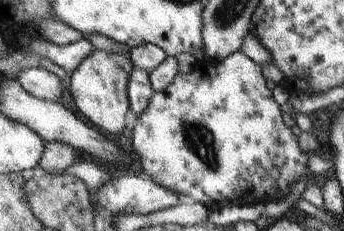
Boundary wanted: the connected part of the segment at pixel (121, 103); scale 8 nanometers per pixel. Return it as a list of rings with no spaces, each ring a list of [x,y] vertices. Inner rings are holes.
[[[95,49],[70,74],[70,93],[80,114],[111,138],[116,138],[125,128],[125,114],[130,103],[127,100],[127,80],[130,80],[133,70],[129,53]]]

